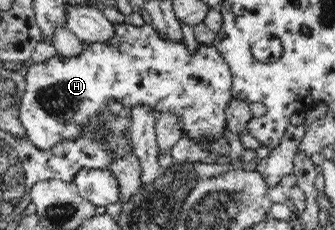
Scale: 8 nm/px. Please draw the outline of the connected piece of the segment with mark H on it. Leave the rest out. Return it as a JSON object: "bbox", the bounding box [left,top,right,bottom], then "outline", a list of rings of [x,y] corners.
{"bbox":[19,22,232,151],"outline":[[[112,22],[113,24],[113,37],[109,41],[82,41],[81,40],[81,53],[79,55],[73,55],[73,57],[65,57],[60,53],[56,53],[53,57],[47,59],[47,61],[39,63],[29,63],[26,65],[26,70],[24,71],[24,76],[26,77],[26,90],[23,95],[21,109],[19,109],[19,117],[21,117],[21,122],[25,132],[27,133],[27,140],[37,147],[37,149],[42,149],[47,151],[58,145],[60,142],[65,140],[77,141],[80,137],[97,137],[97,131],[99,131],[99,121],[101,121],[101,115],[105,111],[109,111],[109,103],[117,102],[125,108],[133,109],[133,107],[144,107],[148,111],[152,111],[154,114],[161,113],[173,113],[180,122],[182,128],[182,136],[189,138],[189,140],[194,141],[199,144],[199,146],[213,145],[217,143],[225,133],[227,133],[227,121],[226,121],[226,109],[232,101],[232,73],[229,64],[225,61],[223,54],[213,45],[207,45],[206,43],[197,43],[197,47],[194,51],[189,50],[185,44],[184,39],[181,41],[163,40],[157,34],[157,30],[152,26],[152,24],[143,24],[142,26],[136,26],[131,23],[122,22]]]}

